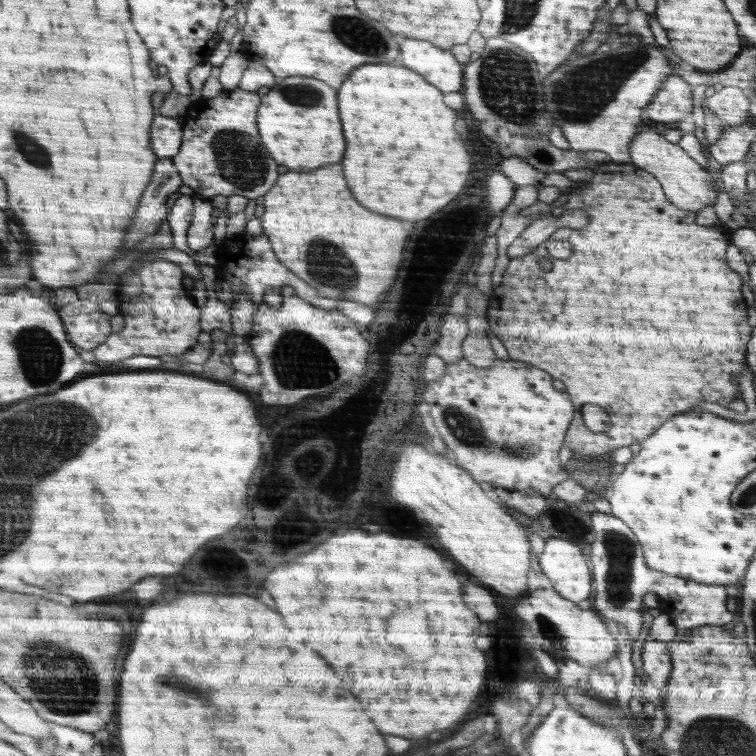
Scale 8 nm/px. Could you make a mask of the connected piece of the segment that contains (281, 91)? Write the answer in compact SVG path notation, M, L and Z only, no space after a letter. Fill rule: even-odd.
M292 76L262 91L261 95L264 104L260 104L260 136L280 164L296 172L300 172L300 168L310 172L342 160L346 148L334 88L316 78ZM284 94L288 94L288 98Z

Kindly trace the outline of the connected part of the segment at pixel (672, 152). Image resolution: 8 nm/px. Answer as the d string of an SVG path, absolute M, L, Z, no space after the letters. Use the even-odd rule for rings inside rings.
M652 126L640 128L636 138L628 145L628 154L638 168L643 168L658 178L672 204L690 211L701 211L705 206L714 206L718 192L708 171L678 143L673 144L664 139Z

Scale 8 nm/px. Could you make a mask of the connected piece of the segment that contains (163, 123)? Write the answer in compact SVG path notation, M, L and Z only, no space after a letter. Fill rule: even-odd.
M156 116L156 124L152 124L152 152L158 159L168 159L178 155L182 140L182 126L176 118Z

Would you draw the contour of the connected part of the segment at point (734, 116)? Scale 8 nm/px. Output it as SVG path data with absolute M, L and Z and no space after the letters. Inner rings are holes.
M723 87L703 102L723 121L734 126L746 123L750 116L750 102L738 87Z

